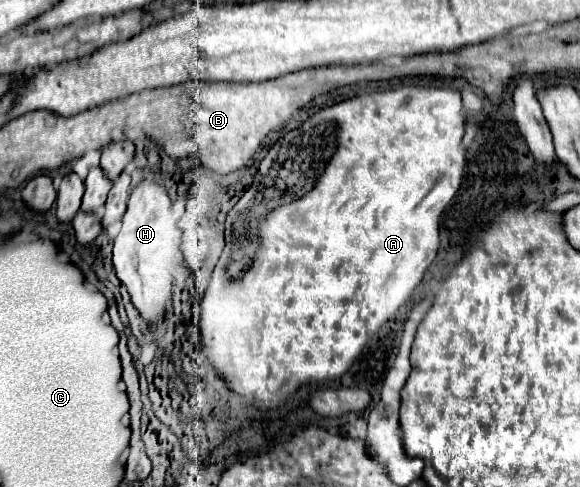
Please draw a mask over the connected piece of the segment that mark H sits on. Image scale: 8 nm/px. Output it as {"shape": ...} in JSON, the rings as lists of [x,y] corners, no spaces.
{"shape":[[[148,180],[138,184],[128,200],[128,220],[122,218],[122,228],[114,240],[112,252],[116,276],[122,284],[126,284],[134,308],[150,324],[150,328],[158,328],[166,318],[168,302],[172,296],[170,262],[178,252],[178,244],[176,216],[164,188]]]}

